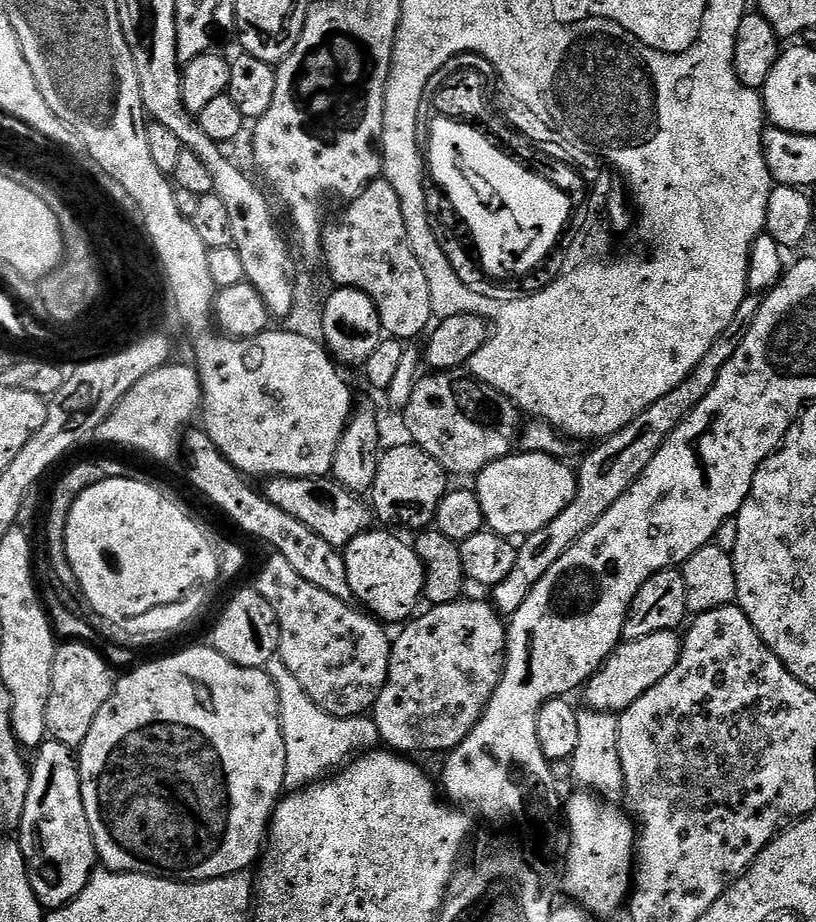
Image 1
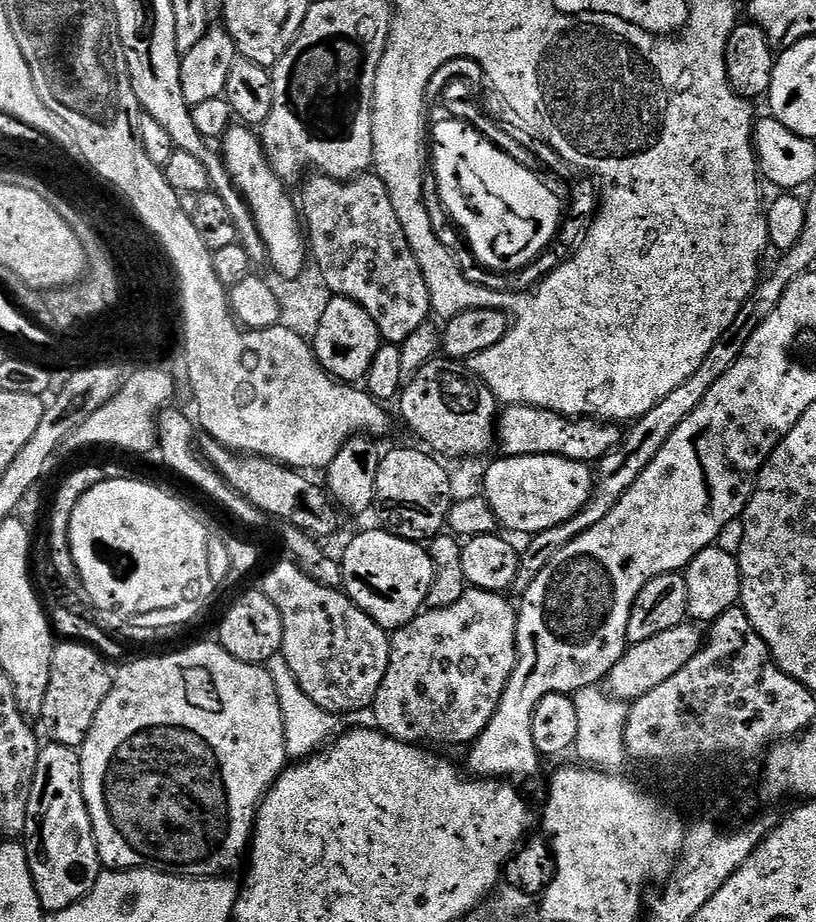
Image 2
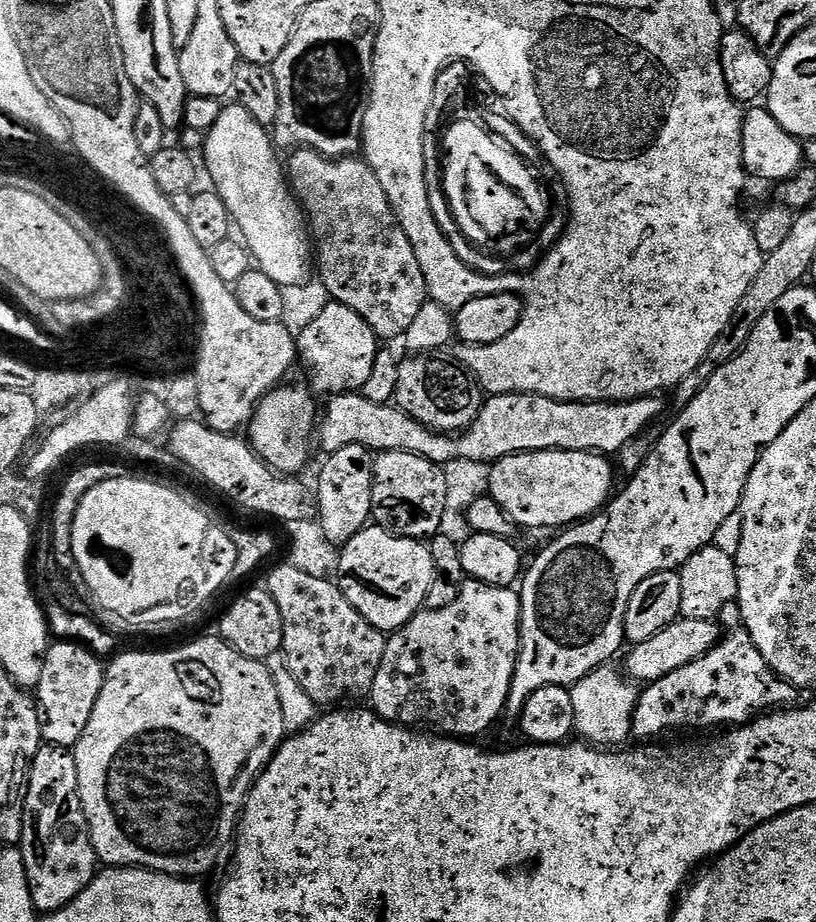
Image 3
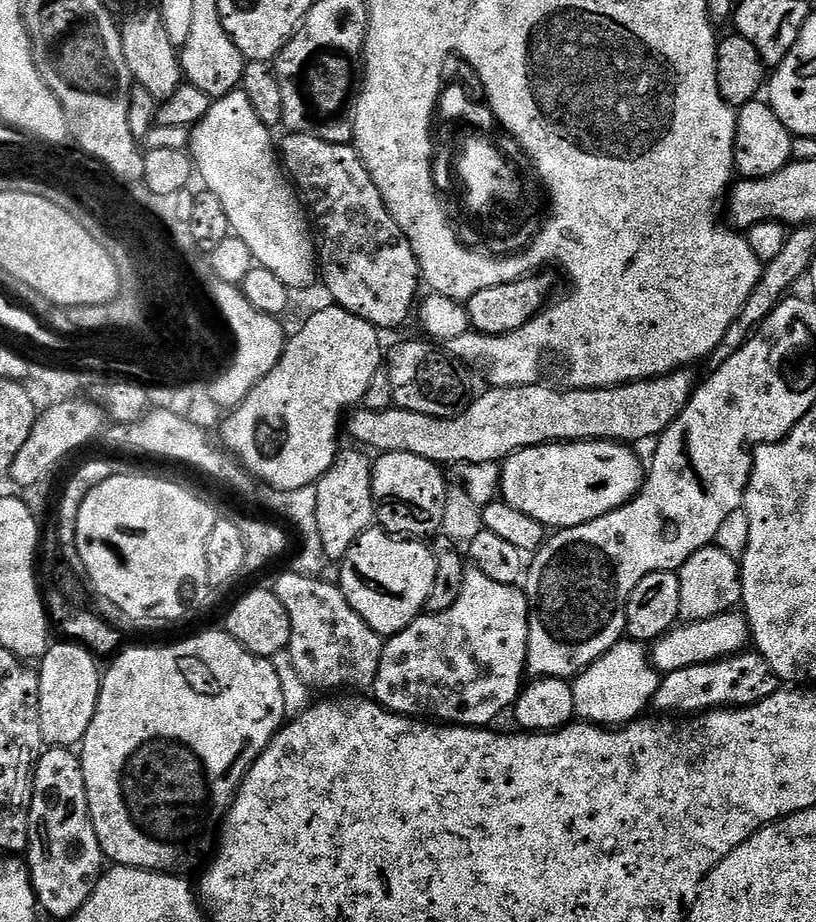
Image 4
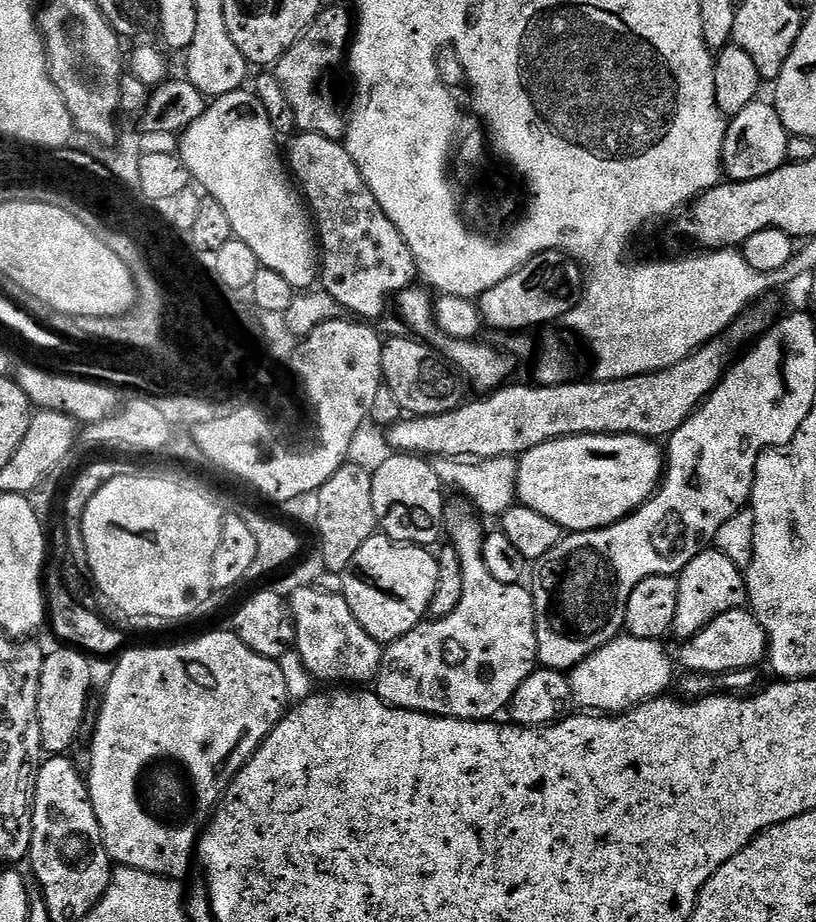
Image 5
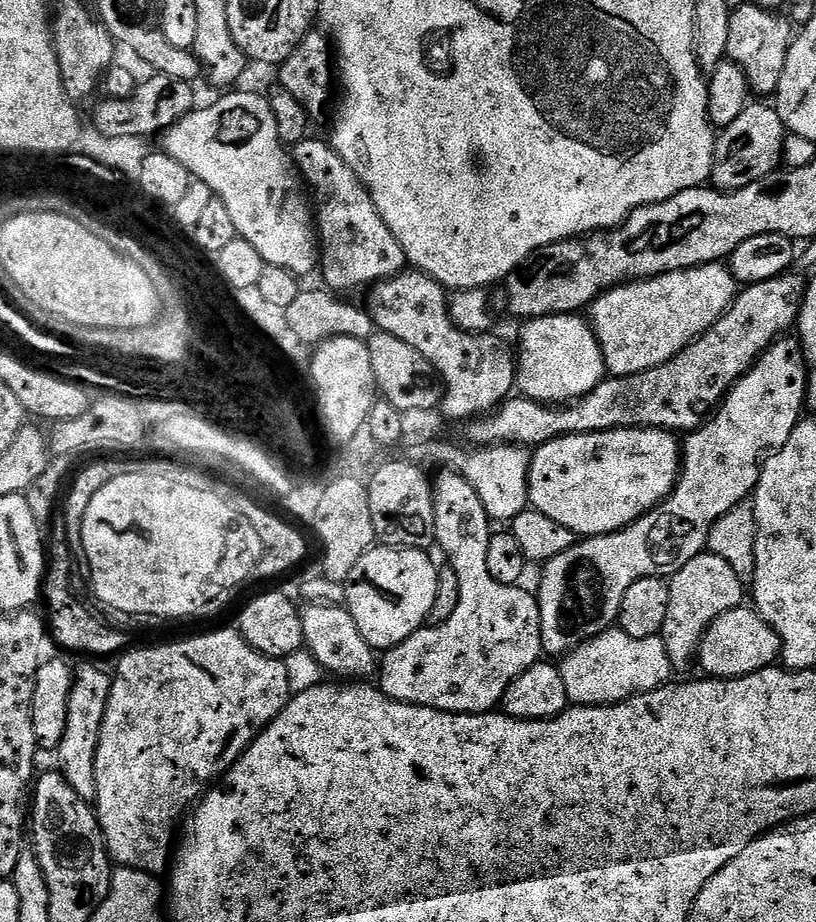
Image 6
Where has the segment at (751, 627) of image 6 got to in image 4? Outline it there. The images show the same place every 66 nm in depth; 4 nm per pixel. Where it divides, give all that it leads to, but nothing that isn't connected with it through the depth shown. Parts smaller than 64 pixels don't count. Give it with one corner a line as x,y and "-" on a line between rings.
733,610
709,620
681,623
651,645
650,655
653,664
656,665
656,671
667,674
703,664
713,664
716,660
727,660
729,656
741,655
749,647
751,640
752,630
747,616

